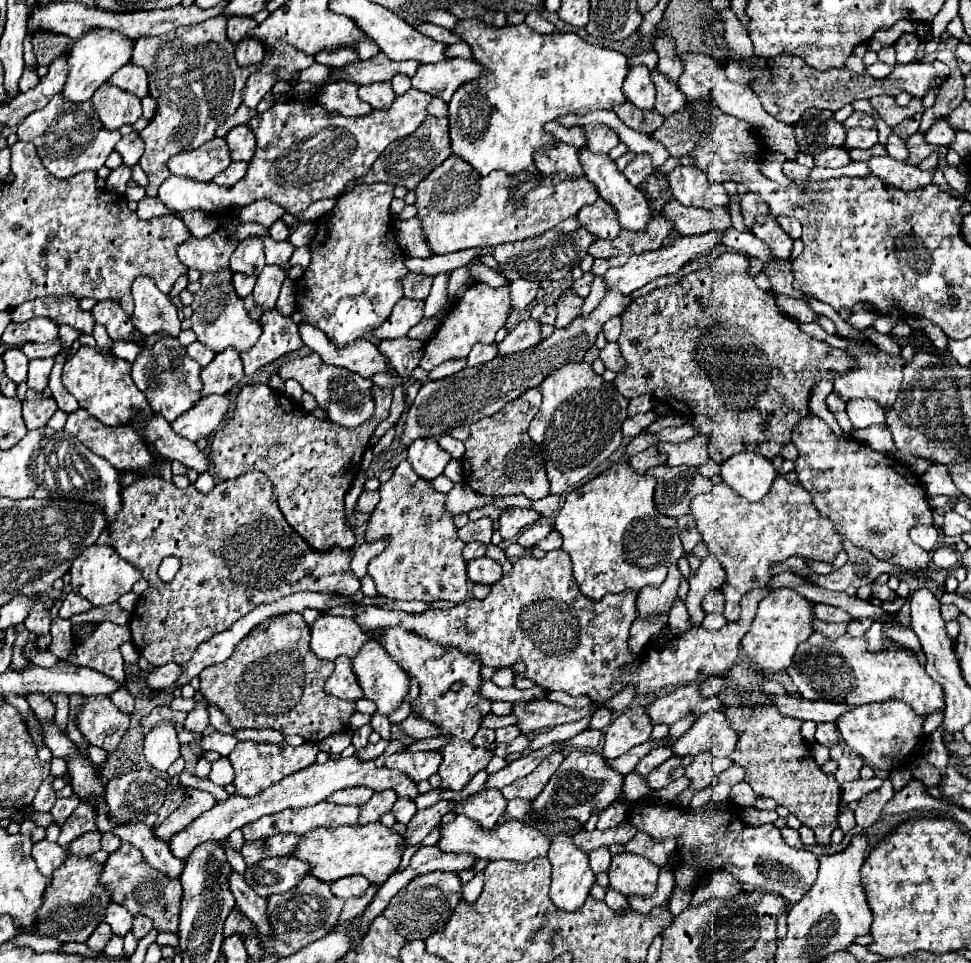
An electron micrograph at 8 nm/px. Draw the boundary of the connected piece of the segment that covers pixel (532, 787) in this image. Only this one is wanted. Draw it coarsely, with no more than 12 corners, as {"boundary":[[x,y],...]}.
{"boundary":[[548,755],[530,775],[502,789],[504,799],[536,799],[562,763]]}

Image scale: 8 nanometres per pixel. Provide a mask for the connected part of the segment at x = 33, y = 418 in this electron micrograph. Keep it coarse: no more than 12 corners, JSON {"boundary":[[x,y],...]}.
{"boundary":[[26,391],[24,421],[28,429],[48,423],[56,401]]}

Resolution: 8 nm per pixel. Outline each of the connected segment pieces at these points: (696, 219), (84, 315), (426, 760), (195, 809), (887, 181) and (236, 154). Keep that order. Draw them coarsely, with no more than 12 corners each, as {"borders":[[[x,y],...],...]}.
{"borders":[[[664,205],[662,215],[678,235],[698,235],[712,229],[712,213]],[[72,297],[26,301],[12,313],[14,323],[48,317],[92,335],[94,317]],[[440,751],[394,753],[388,769],[406,773],[414,783],[438,771]],[[188,787],[176,811],[154,825],[158,839],[170,841],[216,799],[210,793]],[[886,157],[868,167],[886,187],[906,193],[926,187],[934,169]],[[238,125],[226,135],[232,161],[250,161],[254,131]]]}

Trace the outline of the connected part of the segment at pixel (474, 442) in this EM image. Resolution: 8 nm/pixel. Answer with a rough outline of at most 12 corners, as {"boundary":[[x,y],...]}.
{"boundary":[[540,389],[452,429],[464,483],[484,495],[548,495],[528,425]]}

